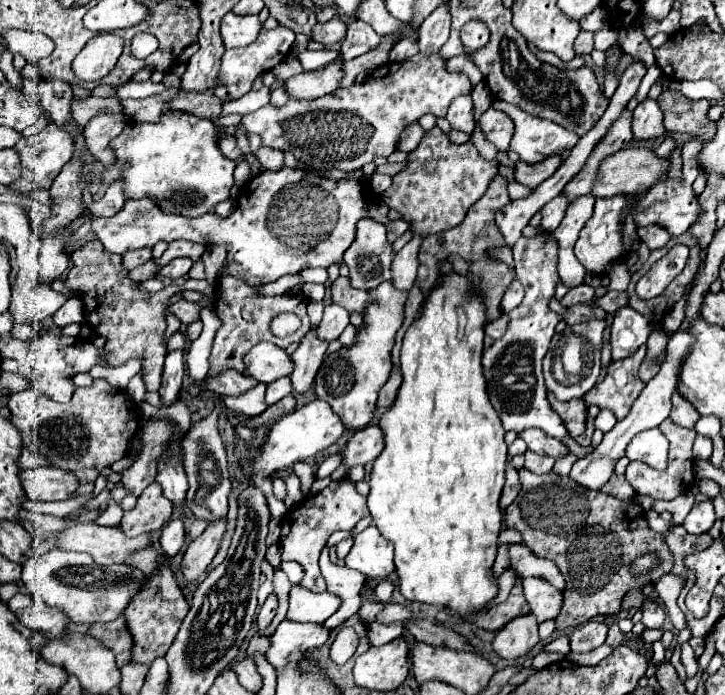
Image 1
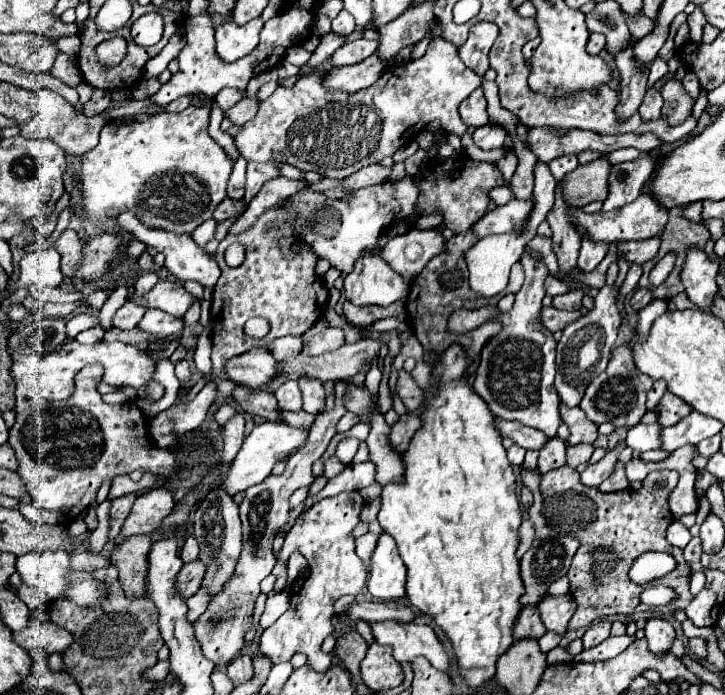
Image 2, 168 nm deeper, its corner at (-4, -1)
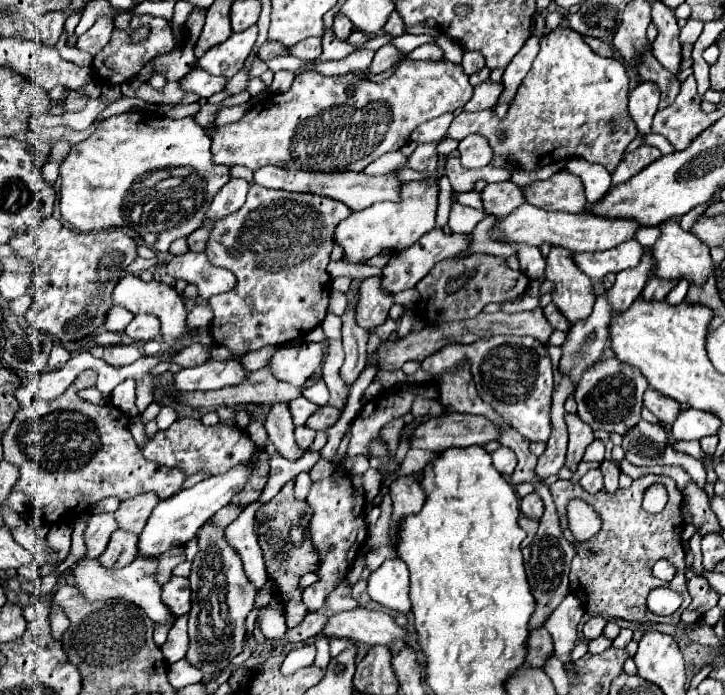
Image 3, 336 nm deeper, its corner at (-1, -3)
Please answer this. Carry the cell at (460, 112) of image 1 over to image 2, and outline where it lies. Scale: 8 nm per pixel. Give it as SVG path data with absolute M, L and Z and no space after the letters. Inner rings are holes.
M483 88L473 90L471 96L461 102L459 114L461 114L461 120L469 128L479 128L479 126L485 126L489 122L489 116L487 116L487 100L483 96Z

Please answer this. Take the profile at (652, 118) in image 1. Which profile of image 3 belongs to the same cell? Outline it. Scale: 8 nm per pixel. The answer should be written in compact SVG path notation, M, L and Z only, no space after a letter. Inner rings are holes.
M642 82L630 92L628 112L642 134L650 132L652 118L658 112L658 102L660 102L660 90L654 82Z

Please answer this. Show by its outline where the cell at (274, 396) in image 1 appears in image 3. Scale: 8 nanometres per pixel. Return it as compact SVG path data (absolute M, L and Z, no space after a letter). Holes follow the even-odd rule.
M304 396L288 402L288 406L290 406L290 414L292 414L296 426L298 426L298 424L306 424L306 420L310 418L310 414L314 414L316 408L318 408L314 402L306 400Z

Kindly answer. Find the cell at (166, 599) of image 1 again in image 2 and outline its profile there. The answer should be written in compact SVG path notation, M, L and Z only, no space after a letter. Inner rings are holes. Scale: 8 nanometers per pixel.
M141 534L123 538L123 542L109 554L109 562L119 570L121 588L129 598L145 596L145 566L149 548L151 538Z

